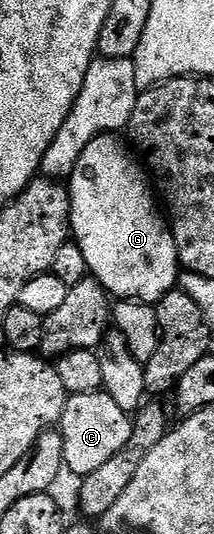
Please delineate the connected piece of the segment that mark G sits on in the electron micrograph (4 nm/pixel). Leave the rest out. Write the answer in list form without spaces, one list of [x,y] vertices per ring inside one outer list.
[[[108,132],[99,138],[94,138],[89,148],[81,152],[81,160],[77,160],[69,179],[71,191],[69,230],[74,235],[73,240],[81,248],[81,252],[85,252],[85,264],[90,277],[96,278],[108,295],[119,300],[154,304],[160,302],[170,290],[176,289],[181,267],[175,241],[171,235],[171,227],[157,201],[156,191],[144,167],[136,161],[125,142],[124,146],[119,136]]]

